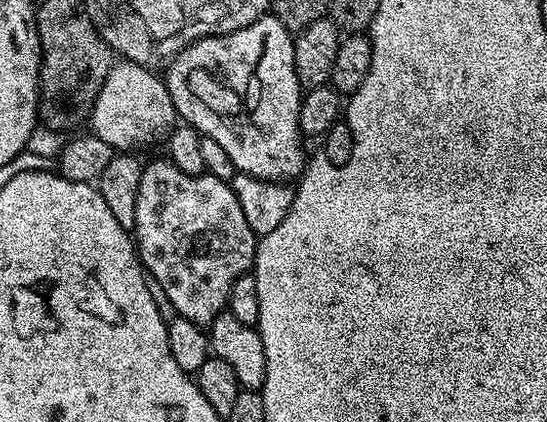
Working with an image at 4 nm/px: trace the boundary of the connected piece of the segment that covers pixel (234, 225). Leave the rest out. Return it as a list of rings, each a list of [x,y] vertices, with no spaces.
[[[167,159],[147,162],[138,187],[138,207],[135,208],[134,244],[146,273],[158,279],[174,305],[178,317],[190,319],[201,327],[211,325],[219,313],[228,307],[228,296],[234,283],[244,273],[252,273],[256,263],[256,242],[250,223],[238,204],[231,184],[208,172],[190,175]]]

